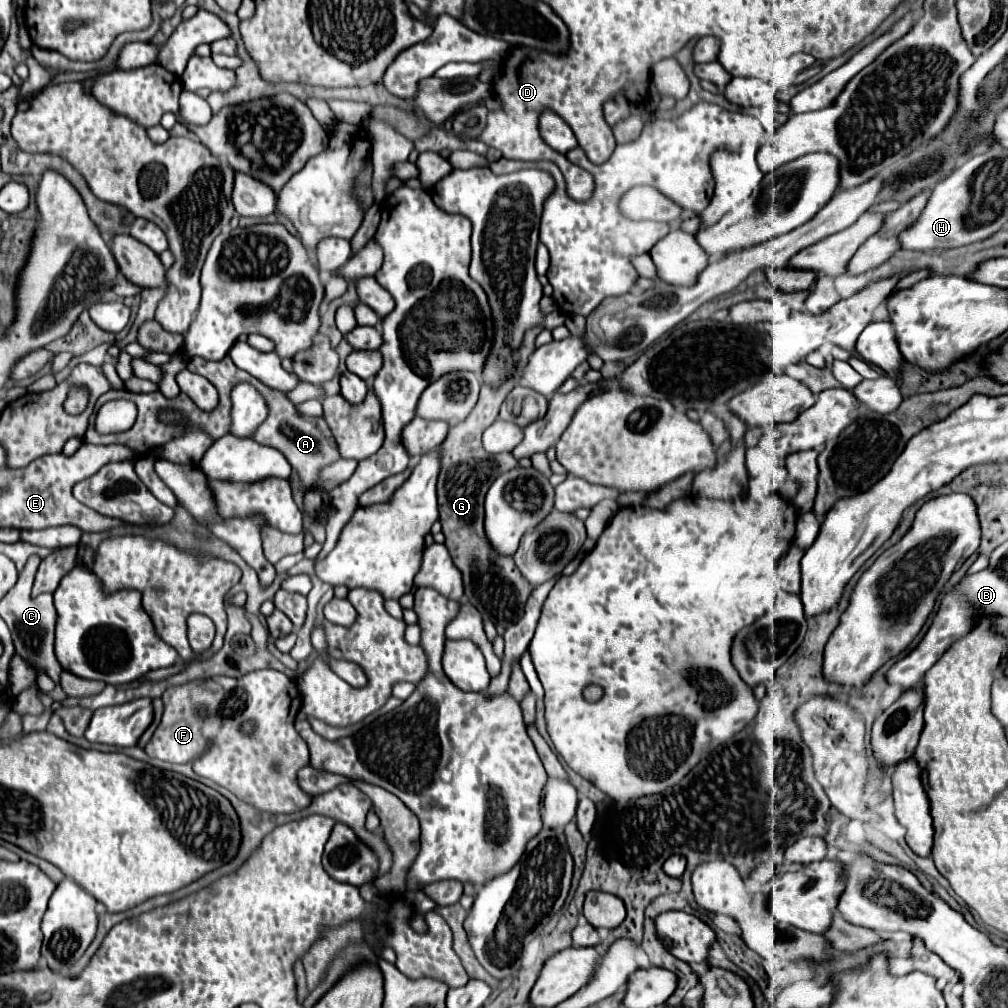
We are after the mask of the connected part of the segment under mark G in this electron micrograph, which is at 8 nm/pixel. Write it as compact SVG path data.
M519 374L501 388L501 392L489 392L489 388L481 386L481 396L473 412L461 424L449 430L449 438L441 444L441 474L437 482L437 496L439 496L439 522L445 534L445 546L453 558L453 564L463 574L463 602L475 606L485 618L489 618L497 626L511 626L523 616L523 606L531 594L531 586L523 580L521 572L517 572L513 558L499 554L485 534L485 512L483 512L483 498L489 490L489 484L501 474L517 466L517 460L505 454L487 454L481 448L481 434L483 430L493 424L499 416L499 408L505 396L517 384Z

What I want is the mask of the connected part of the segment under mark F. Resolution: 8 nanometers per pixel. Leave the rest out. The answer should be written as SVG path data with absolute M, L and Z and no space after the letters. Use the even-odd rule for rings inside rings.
M255 670L241 678L215 676L183 686L173 686L165 690L161 700L165 704L165 712L153 738L145 746L147 756L173 764L191 764L195 774L231 790L237 798L253 804L257 810L265 810L271 814L289 814L303 810L311 804L313 798L297 784L299 768L309 764L309 750L305 740L297 734L293 726L295 716L301 708L299 690L293 678L285 676L279 670ZM249 720L255 724L255 728L253 732L245 734L241 728L243 722Z

